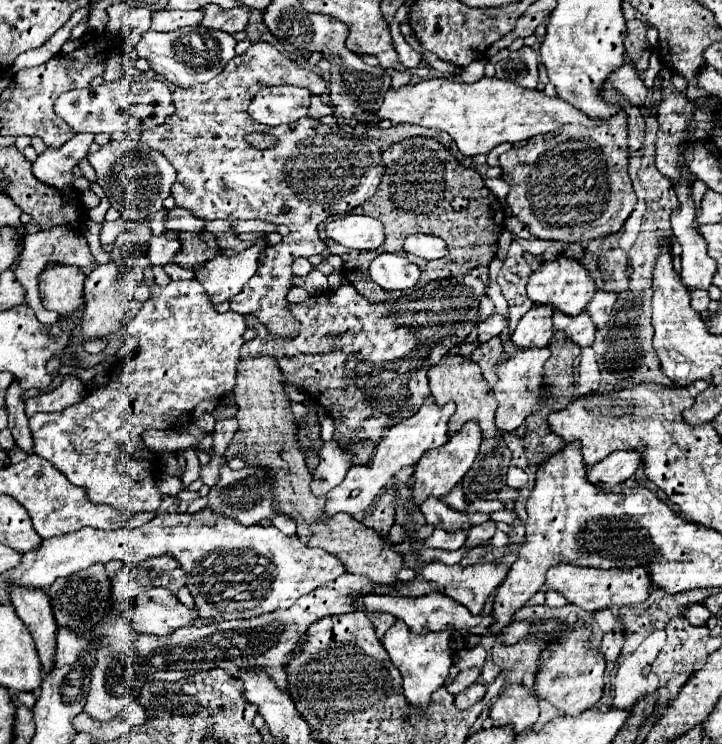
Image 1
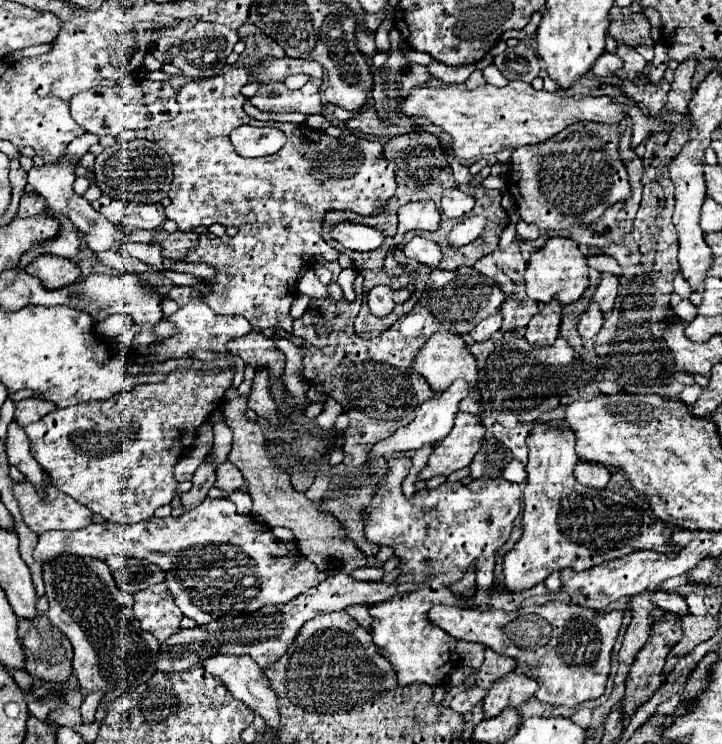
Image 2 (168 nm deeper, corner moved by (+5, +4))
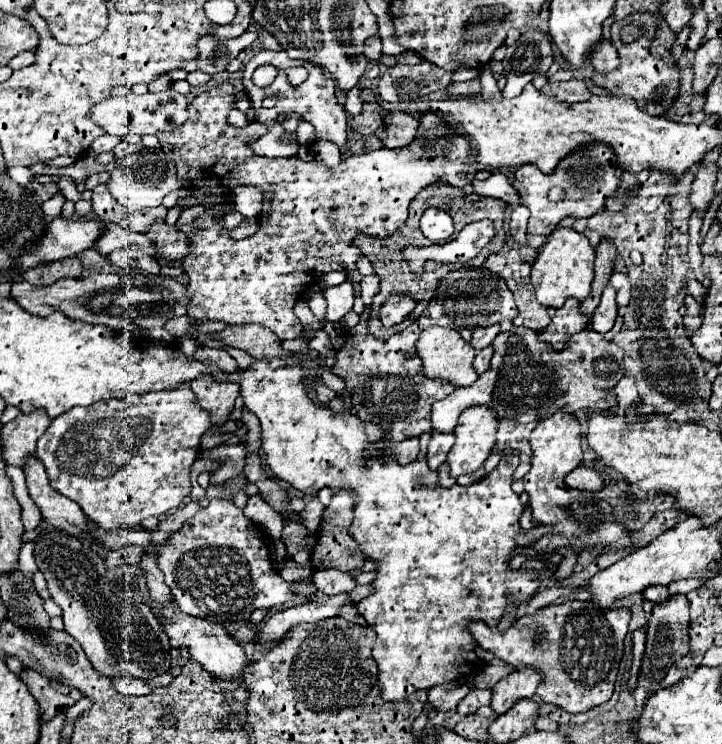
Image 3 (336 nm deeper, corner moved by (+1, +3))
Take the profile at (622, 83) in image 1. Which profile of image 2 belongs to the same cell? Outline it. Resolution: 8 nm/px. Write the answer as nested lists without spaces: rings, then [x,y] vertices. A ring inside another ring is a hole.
[[[605,52],[597,60],[597,64],[593,66],[593,74],[599,76],[599,78],[603,78],[603,76],[615,76],[617,70],[621,70],[621,68],[623,68],[623,60],[619,56],[615,56],[615,54]]]

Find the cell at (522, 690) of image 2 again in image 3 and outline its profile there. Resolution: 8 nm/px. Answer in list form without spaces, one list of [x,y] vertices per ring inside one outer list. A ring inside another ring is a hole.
[[[519,669],[509,673],[495,685],[491,709],[499,715],[507,713],[519,699],[533,697],[539,683],[541,675],[535,669]]]

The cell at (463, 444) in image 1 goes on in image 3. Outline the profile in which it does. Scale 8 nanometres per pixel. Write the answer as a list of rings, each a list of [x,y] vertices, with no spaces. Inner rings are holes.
[[[487,405],[465,409],[455,427],[455,447],[447,455],[451,477],[477,471],[495,447],[499,417]]]

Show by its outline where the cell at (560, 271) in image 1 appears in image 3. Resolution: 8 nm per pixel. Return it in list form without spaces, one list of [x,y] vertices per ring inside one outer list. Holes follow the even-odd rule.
[[[557,227],[547,241],[541,245],[539,255],[531,267],[531,283],[537,293],[537,301],[545,307],[563,307],[567,297],[575,297],[583,301],[591,291],[593,281],[593,261],[595,247],[591,247],[589,239],[583,233],[577,233],[569,227]]]

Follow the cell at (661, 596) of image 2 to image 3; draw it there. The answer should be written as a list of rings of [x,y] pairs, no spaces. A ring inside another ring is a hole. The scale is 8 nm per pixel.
[[[653,585],[653,587],[647,587],[645,591],[643,591],[643,597],[645,599],[649,599],[649,601],[653,601],[653,603],[657,603],[657,601],[667,601],[667,597],[669,597],[669,593],[667,593],[667,589],[661,585]]]

